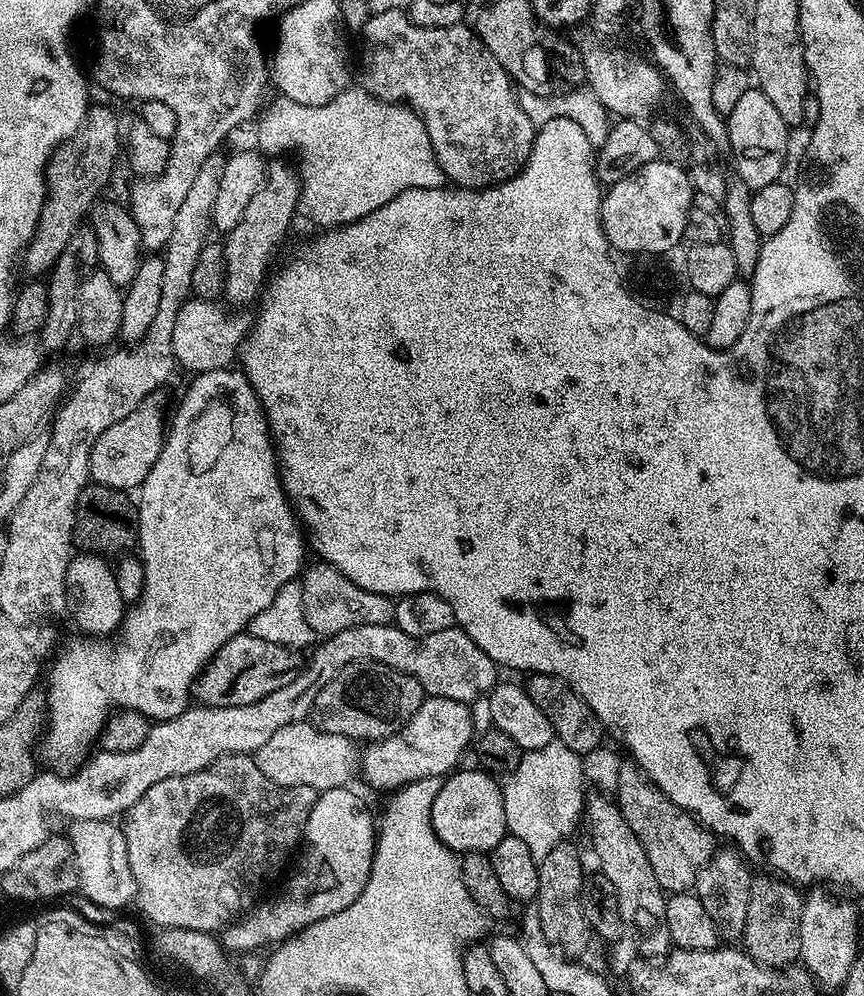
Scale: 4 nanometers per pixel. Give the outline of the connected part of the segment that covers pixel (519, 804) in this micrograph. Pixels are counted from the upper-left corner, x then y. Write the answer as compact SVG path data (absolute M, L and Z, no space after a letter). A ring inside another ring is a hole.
M553 742L542 746L533 752L524 752L520 758L520 765L507 777L508 785L503 785L504 813L506 826L511 835L521 839L526 844L533 859L537 862L546 858L556 844L561 843L576 828L576 823L581 823L582 813L586 808L586 781L584 778L584 761L574 750L565 744Z

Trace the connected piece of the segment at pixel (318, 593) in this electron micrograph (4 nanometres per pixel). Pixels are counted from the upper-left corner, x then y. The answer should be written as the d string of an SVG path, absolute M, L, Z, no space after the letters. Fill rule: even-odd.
M323 562L315 563L309 563L303 569L300 584L305 620L316 634L321 637L333 636L342 630L350 630L366 623L370 626L393 623L392 615L396 609L393 597L371 592L350 582L350 578L346 578L346 574L342 574L334 566Z

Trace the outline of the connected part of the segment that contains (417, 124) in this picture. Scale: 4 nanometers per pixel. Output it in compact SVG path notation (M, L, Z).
M349 86L344 91L338 93L334 98L330 98L328 102L322 105L306 105L299 104L293 100L285 100L276 98L276 101L269 103L267 107L260 112L258 123L260 122L260 144L259 147L268 154L280 154L283 148L296 148L296 152L300 155L300 164L298 163L298 177L300 181L300 202L298 205L299 215L305 216L308 220L313 220L316 224L321 224L321 229L338 228L341 224L352 224L355 220L361 220L366 214L370 214L374 210L378 210L382 206L386 206L386 202L393 200L400 192L405 192L411 188L439 188L442 184L442 173L434 150L430 146L430 138L426 134L426 126L420 118L420 113L405 106L400 102L391 100L380 100L377 96L372 96L365 92L363 87Z

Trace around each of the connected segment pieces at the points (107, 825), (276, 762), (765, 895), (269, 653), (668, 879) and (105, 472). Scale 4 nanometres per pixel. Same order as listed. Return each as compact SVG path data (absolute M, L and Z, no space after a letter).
M111 819L73 820L67 826L66 835L76 853L78 888L85 892L100 908L124 908L136 899L136 883L130 874L130 862L126 858L126 842L123 831L116 828Z
M303 719L297 720L295 724L282 726L280 730L274 730L274 734L270 734L270 738L266 738L266 742L262 742L262 746L254 753L254 759L258 770L262 770L262 774L266 774L270 782L278 782L282 786L310 786L316 789L317 793L322 793L353 783L352 772L354 776L358 768L358 752L352 748L355 748L353 741L338 734L324 732L307 719Z
M777 881L769 888L757 883L752 889L751 904L748 907L746 926L742 937L743 949L752 960L768 967L787 967L799 959L800 954L800 914L803 897L793 885Z
M249 634L230 638L200 669L194 681L195 703L206 708L229 708L266 698L266 694L281 688L301 667L302 660L296 656L299 655L286 645L263 641Z
M631 762L621 763L618 770L618 786L614 793L614 803L619 808L622 818L634 830L646 858L658 878L665 893L687 892L695 885L698 874L712 858L714 851L713 833L709 832L696 817L682 810L666 794L662 794L648 781L648 777Z
M149 398L126 418L114 422L90 445L88 474L93 484L121 490L136 490L143 484L146 474L154 466L164 445L165 425L160 425L160 408Z

